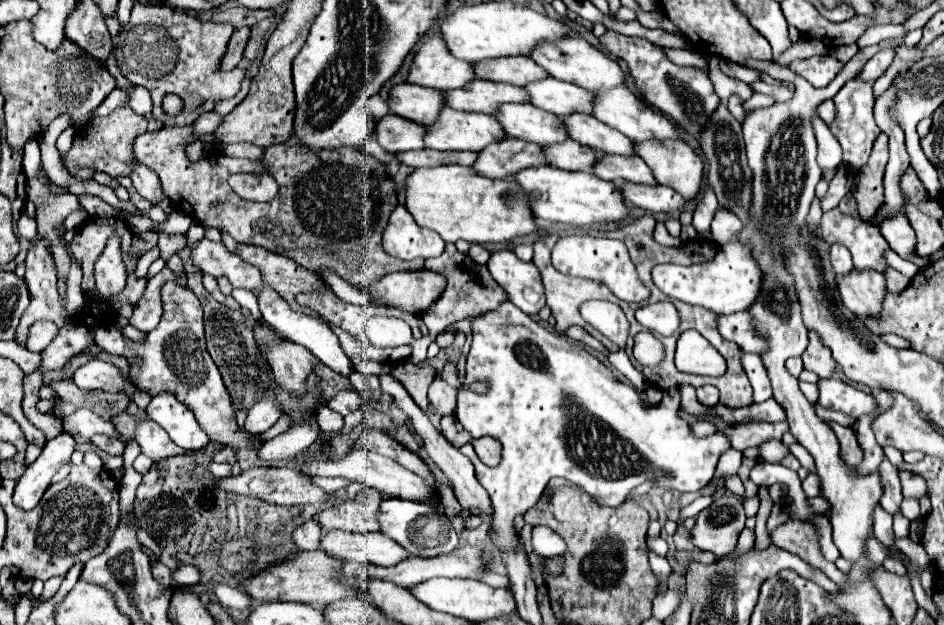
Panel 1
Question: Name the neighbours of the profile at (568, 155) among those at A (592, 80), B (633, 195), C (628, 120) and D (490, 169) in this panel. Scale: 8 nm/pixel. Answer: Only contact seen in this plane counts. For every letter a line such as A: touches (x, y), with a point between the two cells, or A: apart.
A: apart
B: apart
C: apart
D: touches (543, 155)

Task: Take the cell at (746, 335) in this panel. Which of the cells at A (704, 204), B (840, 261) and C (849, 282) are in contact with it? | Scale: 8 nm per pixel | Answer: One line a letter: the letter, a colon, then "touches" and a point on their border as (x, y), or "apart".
A: apart
B: apart
C: apart

